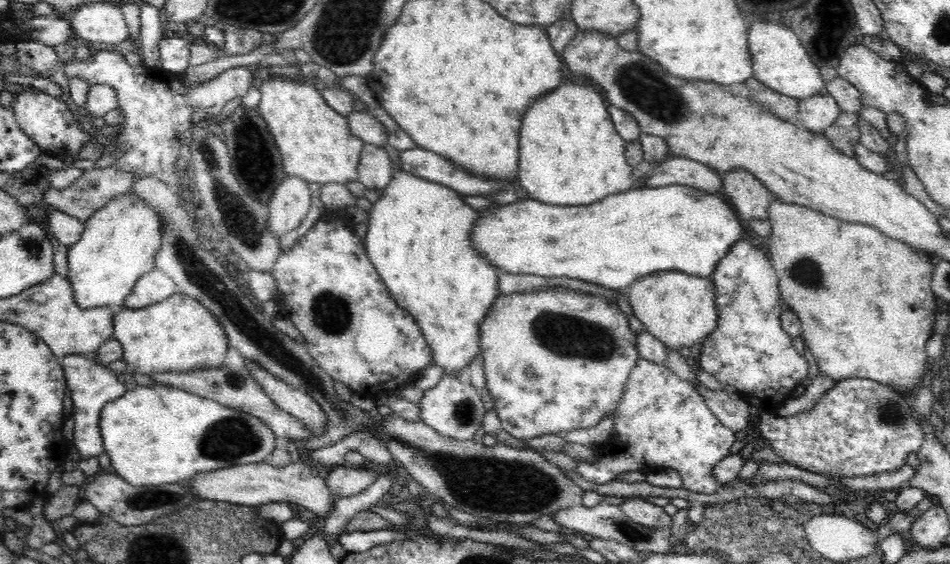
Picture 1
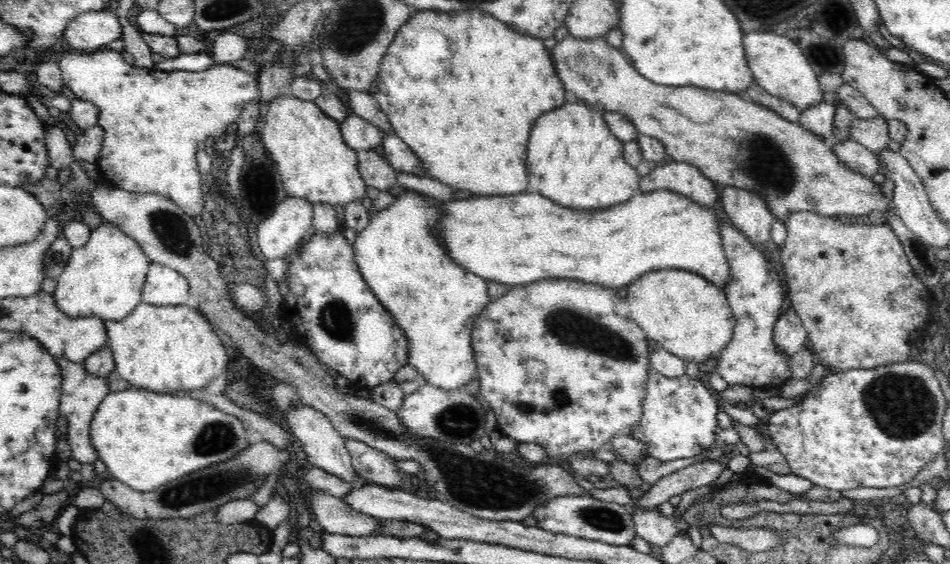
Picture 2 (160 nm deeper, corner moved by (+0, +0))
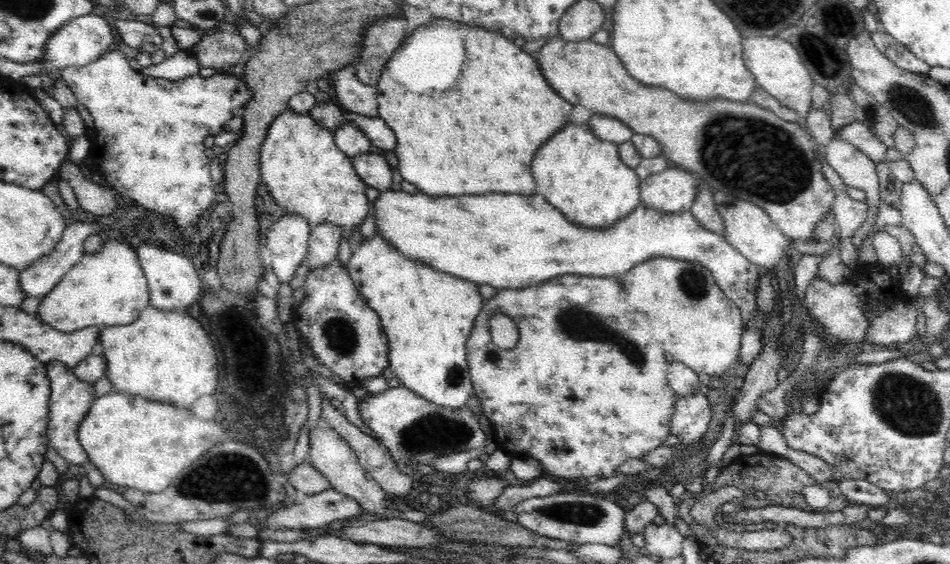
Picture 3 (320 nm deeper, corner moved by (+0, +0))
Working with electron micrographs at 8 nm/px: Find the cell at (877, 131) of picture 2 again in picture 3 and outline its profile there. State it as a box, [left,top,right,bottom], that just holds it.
[834,121,887,163]

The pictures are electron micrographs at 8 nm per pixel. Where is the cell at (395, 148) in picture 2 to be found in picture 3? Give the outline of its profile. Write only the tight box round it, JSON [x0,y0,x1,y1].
[344,112,395,151]

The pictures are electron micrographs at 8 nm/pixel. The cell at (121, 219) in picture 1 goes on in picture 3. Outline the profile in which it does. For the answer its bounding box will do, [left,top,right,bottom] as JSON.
[37,236,150,332]

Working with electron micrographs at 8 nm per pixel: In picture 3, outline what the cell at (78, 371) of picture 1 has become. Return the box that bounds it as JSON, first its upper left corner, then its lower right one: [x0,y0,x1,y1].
[44,361,94,465]

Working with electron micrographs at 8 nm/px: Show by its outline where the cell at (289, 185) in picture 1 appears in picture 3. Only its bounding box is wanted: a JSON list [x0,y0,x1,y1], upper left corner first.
[266,214,310,284]

